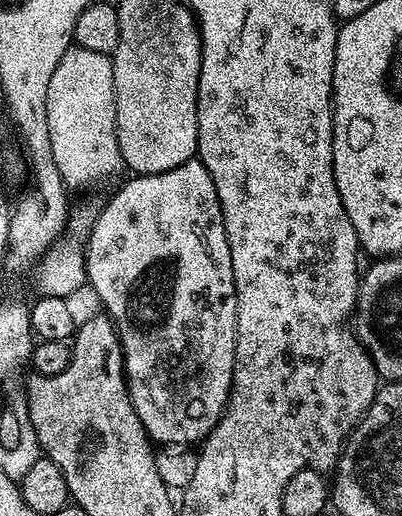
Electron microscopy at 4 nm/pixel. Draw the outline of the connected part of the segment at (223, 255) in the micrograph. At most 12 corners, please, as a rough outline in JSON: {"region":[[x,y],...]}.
{"region":[[213,176],[129,180],[85,238],[127,395],[199,444],[237,296]]}

